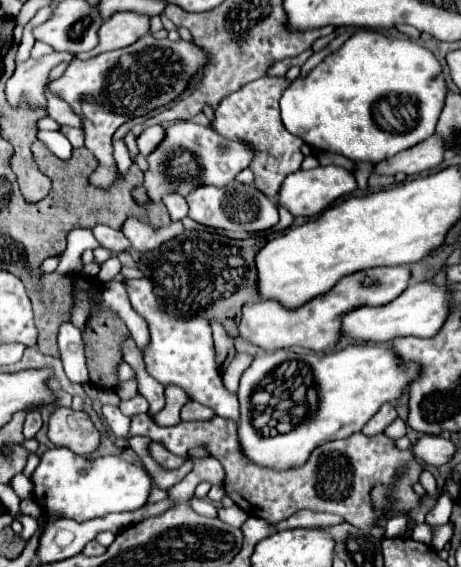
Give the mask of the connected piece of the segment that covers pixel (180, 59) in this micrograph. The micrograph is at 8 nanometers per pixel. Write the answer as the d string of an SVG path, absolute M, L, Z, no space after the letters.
M145 35L129 47L123 47L123 49L117 49L111 53L101 53L87 61L79 61L79 59L71 61L69 67L65 69L63 77L57 79L55 83L51 83L51 91L57 93L61 99L65 99L87 125L85 127L85 145L99 161L99 167L89 177L89 183L93 187L109 189L117 179L117 163L113 159L113 145L111 145L113 133L129 119L147 115L149 111L165 107L171 101L175 101L189 87L191 79L195 75L203 73L203 63L207 63L207 53L191 41L183 41L183 39L169 41L169 39L155 39L153 35Z

